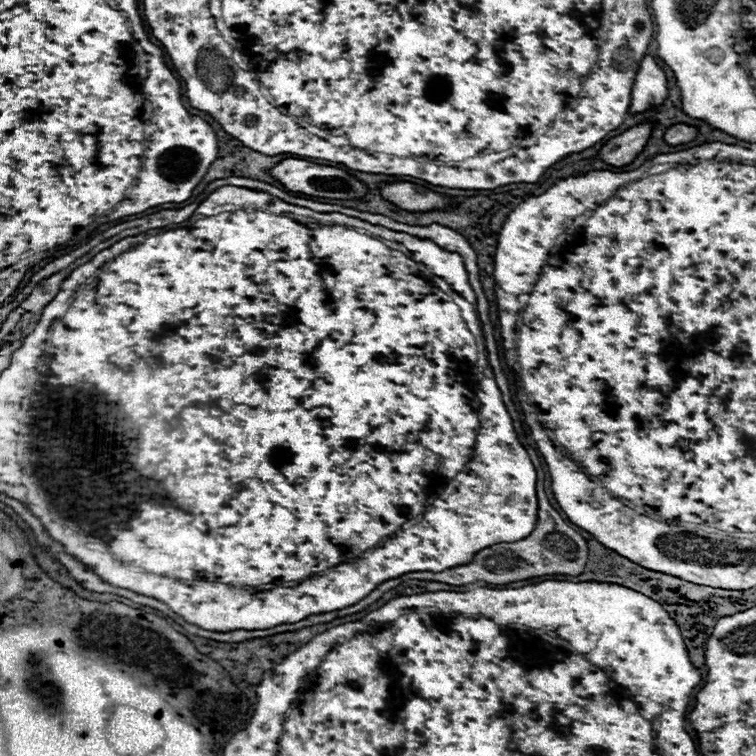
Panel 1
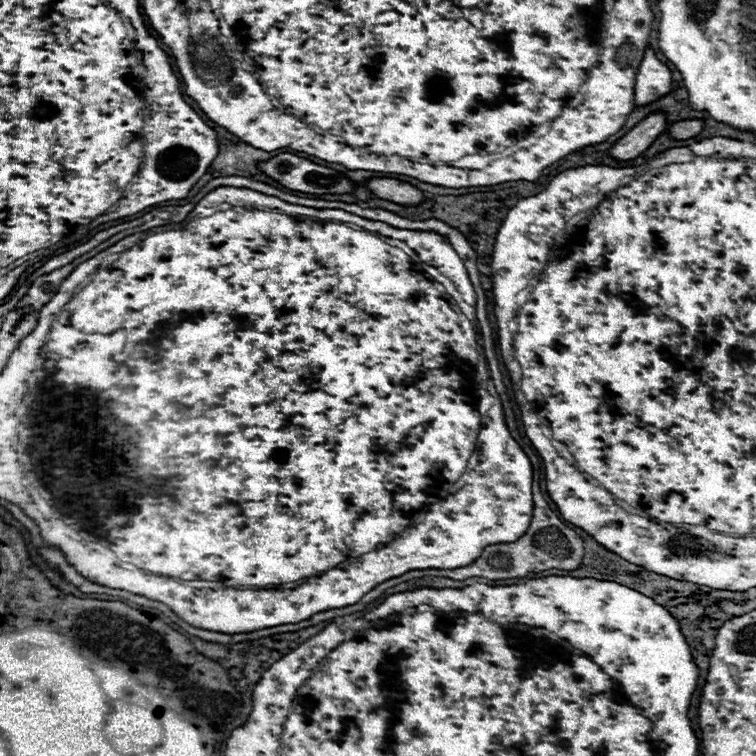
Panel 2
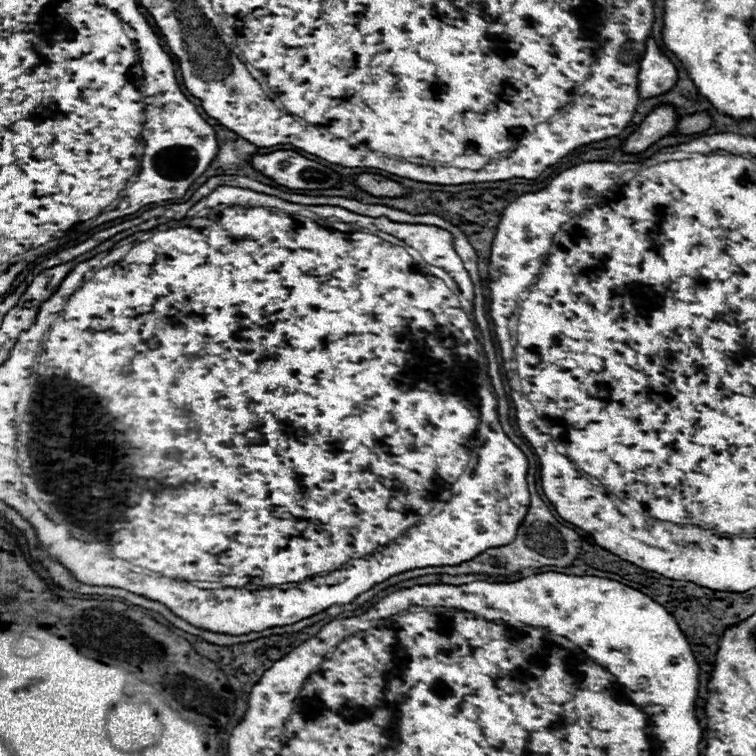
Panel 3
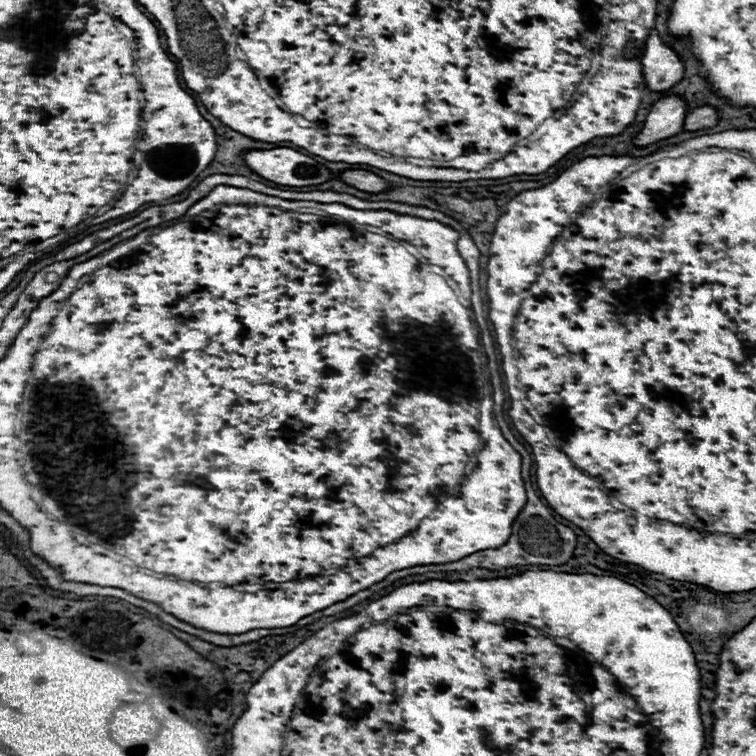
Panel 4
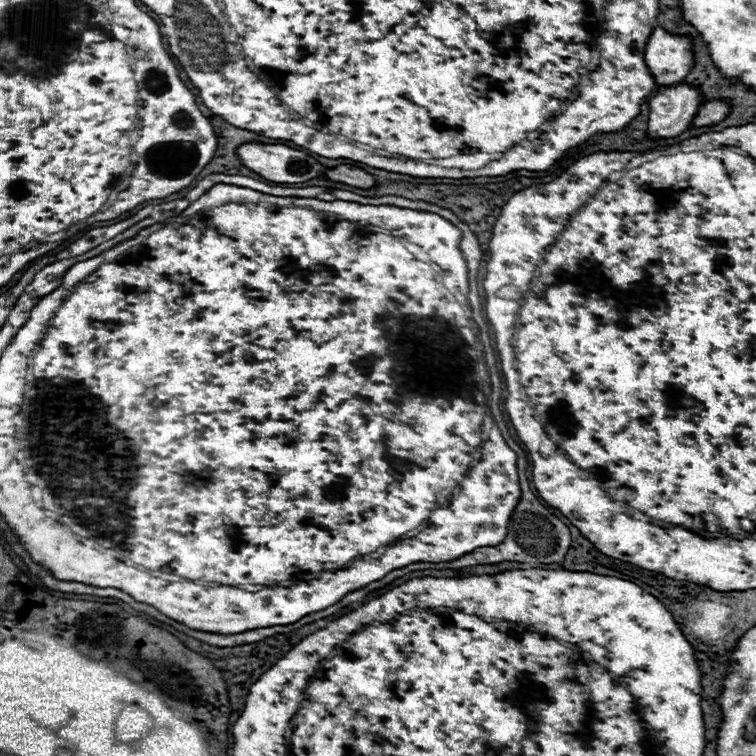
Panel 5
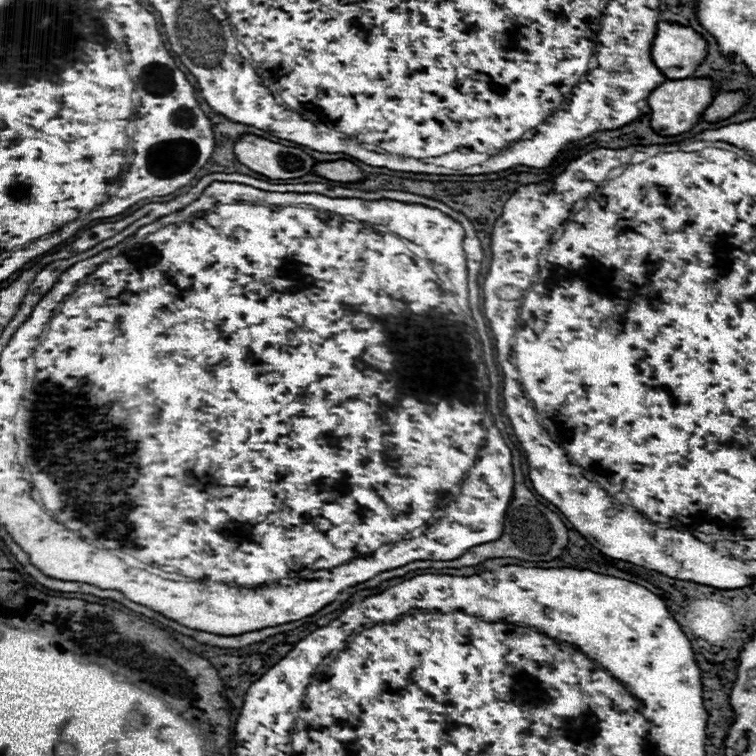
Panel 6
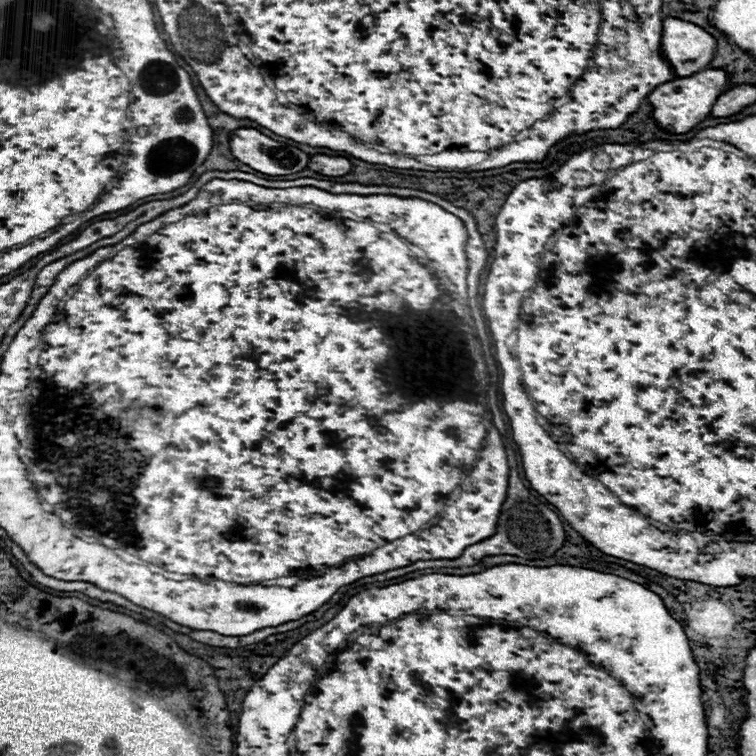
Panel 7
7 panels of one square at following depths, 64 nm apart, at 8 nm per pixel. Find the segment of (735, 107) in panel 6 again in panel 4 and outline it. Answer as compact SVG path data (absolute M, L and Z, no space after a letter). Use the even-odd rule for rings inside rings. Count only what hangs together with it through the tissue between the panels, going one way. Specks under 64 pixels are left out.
M710 104L694 108L684 122L684 130L704 130L704 128L712 128L718 124L718 110Z

